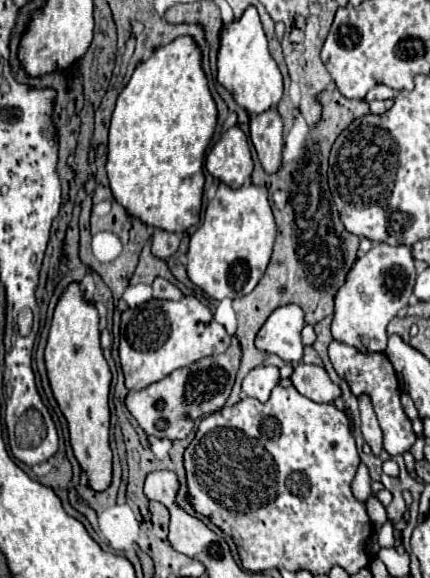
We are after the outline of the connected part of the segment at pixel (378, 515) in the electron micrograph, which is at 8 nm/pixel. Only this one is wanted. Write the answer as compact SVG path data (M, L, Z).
M371 494L371 496L369 496L369 500L367 500L367 514L369 514L371 522L375 524L375 530L379 530L379 528L387 522L385 506L375 498L375 494Z

